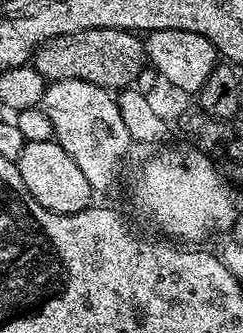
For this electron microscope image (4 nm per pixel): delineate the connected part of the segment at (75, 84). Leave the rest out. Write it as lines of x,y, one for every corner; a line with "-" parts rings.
54,80
46,87
40,107
51,118
53,139
83,170
94,193
105,192
121,176
121,163
129,152
131,141
123,124
114,93
108,88
91,86
91,82

